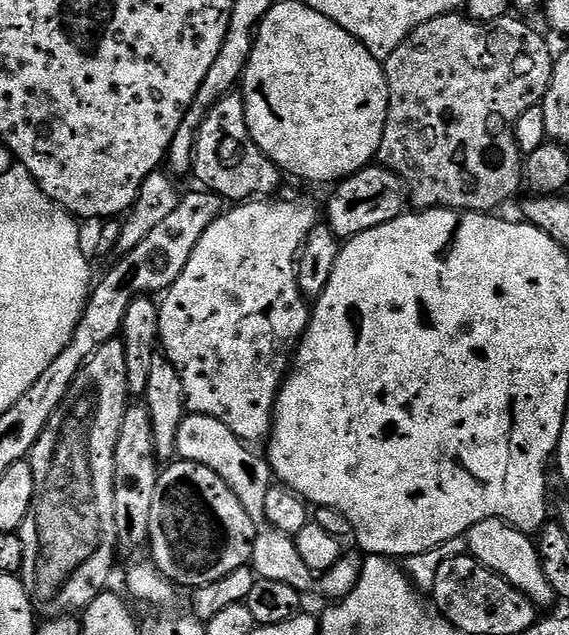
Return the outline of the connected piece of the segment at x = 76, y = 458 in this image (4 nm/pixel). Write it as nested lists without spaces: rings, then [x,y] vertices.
[[[120,339],[107,341],[98,347],[98,351],[94,351],[94,355],[90,355],[90,359],[86,359],[66,399],[62,399],[58,411],[50,415],[46,431],[42,431],[31,451],[36,494],[18,532],[24,548],[24,590],[32,601],[33,610],[41,618],[55,619],[83,611],[95,597],[109,588],[108,580],[112,577],[112,568],[118,558],[114,515],[114,447],[118,447],[118,431],[122,431],[122,419],[129,404],[124,342]]]

